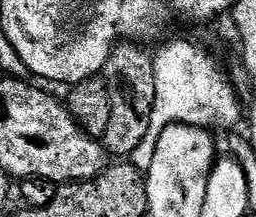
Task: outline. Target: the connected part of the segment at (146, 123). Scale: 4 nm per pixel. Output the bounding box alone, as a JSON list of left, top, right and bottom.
[100,45,156,157]

